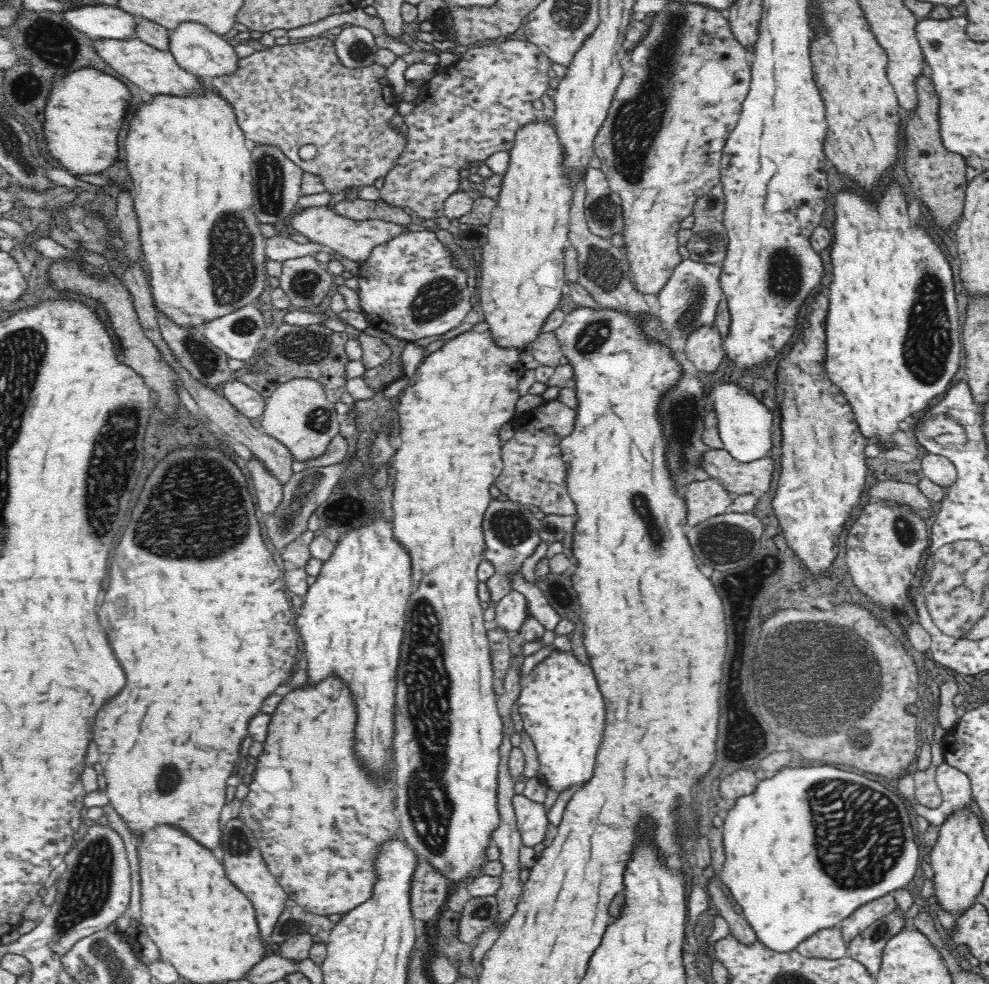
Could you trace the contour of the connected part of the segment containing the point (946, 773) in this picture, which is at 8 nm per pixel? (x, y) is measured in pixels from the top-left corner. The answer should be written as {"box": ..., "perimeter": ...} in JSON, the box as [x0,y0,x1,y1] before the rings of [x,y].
{"box":[910,763,973,827],"perimeter":[[[948,763],[940,764],[934,774],[943,796],[942,804],[936,808],[928,808],[914,799],[913,807],[910,808],[917,816],[926,818],[930,825],[940,827],[950,813],[969,807],[973,794],[969,776]]]}

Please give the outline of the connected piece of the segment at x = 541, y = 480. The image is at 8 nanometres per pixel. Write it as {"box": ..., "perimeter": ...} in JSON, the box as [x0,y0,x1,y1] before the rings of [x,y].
{"box":[493,398,576,516],"perimeter":[[[556,398],[511,420],[514,435],[502,445],[503,469],[493,482],[501,494],[508,500],[538,506],[546,515],[576,516],[575,502],[567,491],[567,466],[560,448],[560,441],[572,432],[575,418],[575,409]]]}

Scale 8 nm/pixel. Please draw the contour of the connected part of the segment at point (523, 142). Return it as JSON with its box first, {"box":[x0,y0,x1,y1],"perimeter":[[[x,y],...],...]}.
{"box":[477,115,573,350],"perimeter":[[[540,115],[538,120],[528,122],[528,125],[521,126],[521,129],[518,129],[518,132],[516,132],[514,148],[508,151],[510,155],[509,165],[507,171],[503,174],[501,189],[498,198],[495,199],[496,207],[492,210],[491,220],[487,226],[488,236],[485,245],[482,246],[482,262],[480,262],[479,268],[482,278],[480,278],[480,287],[477,288],[477,290],[480,291],[480,304],[482,306],[484,320],[489,324],[488,330],[492,333],[492,339],[504,348],[517,348],[520,350],[529,348],[531,342],[540,334],[545,318],[553,310],[558,309],[560,298],[567,285],[564,253],[566,249],[572,246],[569,239],[569,223],[573,188],[572,185],[570,185],[570,177],[568,177],[568,173],[566,173],[566,167],[564,167],[565,149],[561,146],[553,120],[545,120],[542,119],[542,117],[543,116]]]}

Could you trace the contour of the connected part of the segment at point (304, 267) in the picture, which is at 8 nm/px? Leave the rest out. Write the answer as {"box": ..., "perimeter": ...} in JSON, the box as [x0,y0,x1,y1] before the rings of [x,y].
{"box":[279,256,334,309],"perimeter":[[[314,256],[292,258],[281,263],[279,287],[288,295],[292,306],[298,309],[320,306],[334,283],[334,276],[327,271],[326,265],[316,261]]]}

